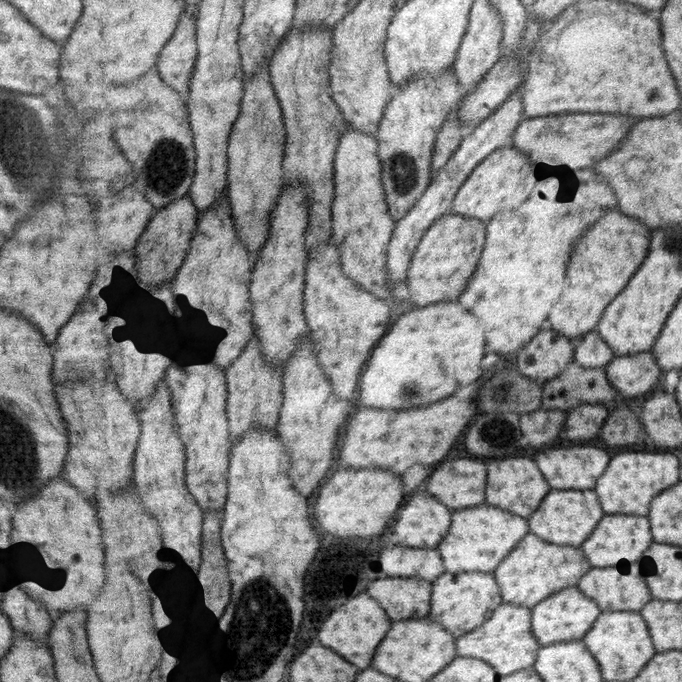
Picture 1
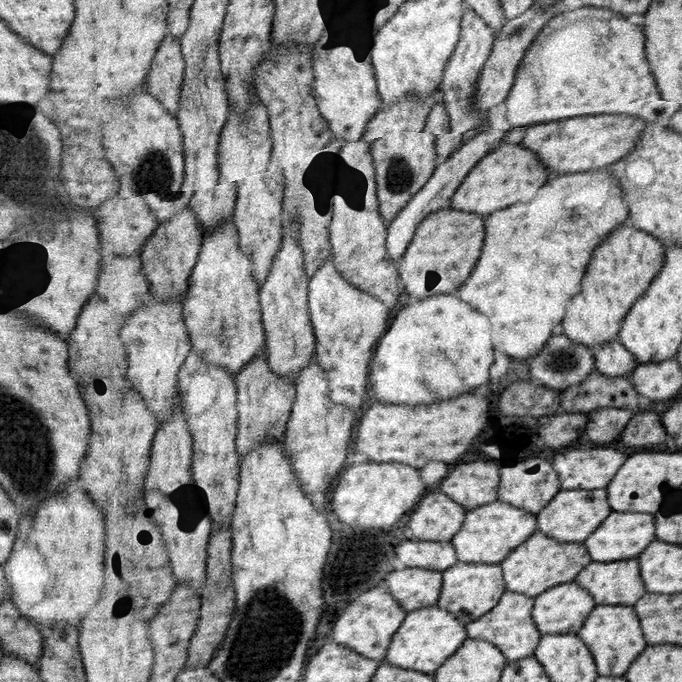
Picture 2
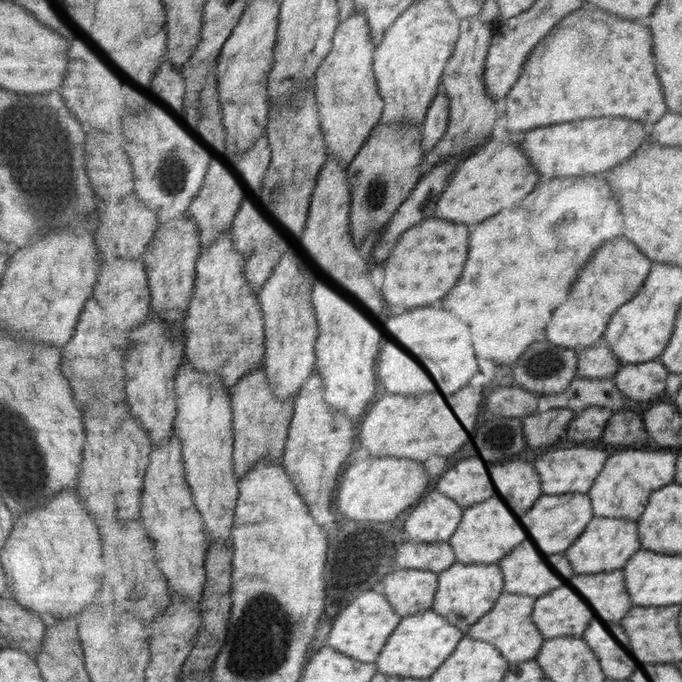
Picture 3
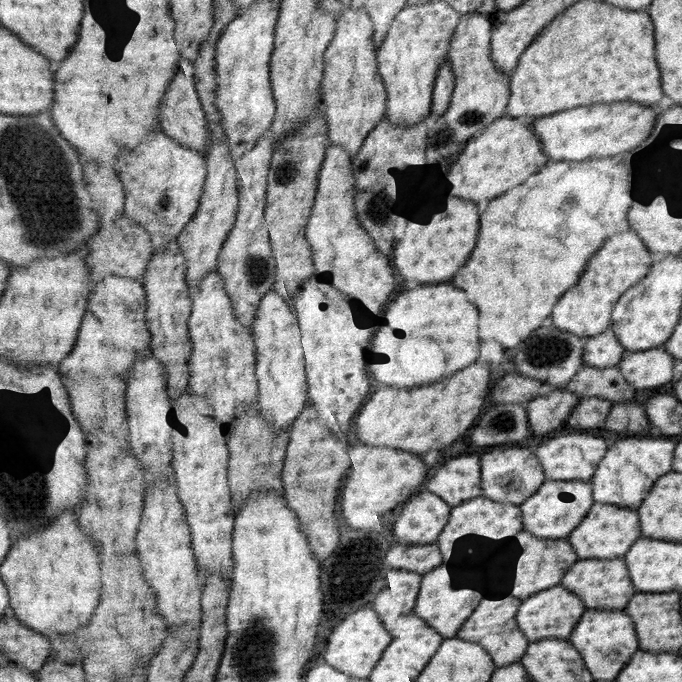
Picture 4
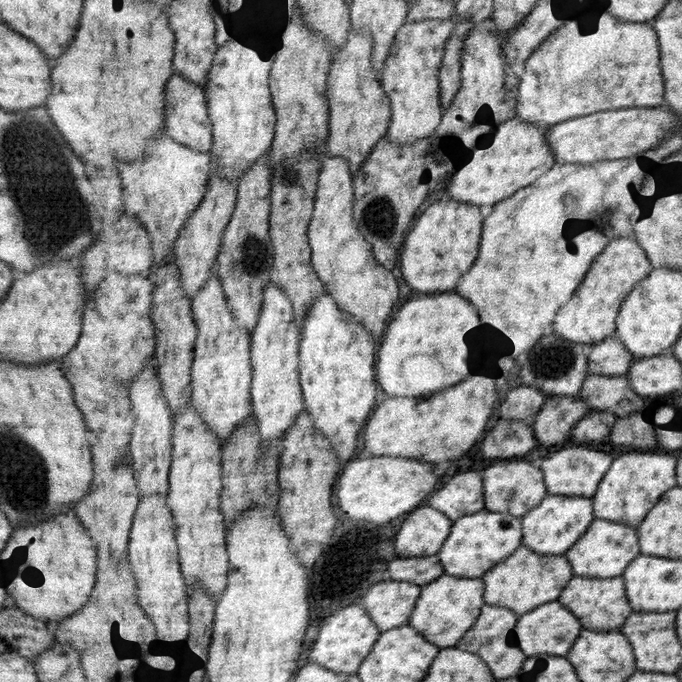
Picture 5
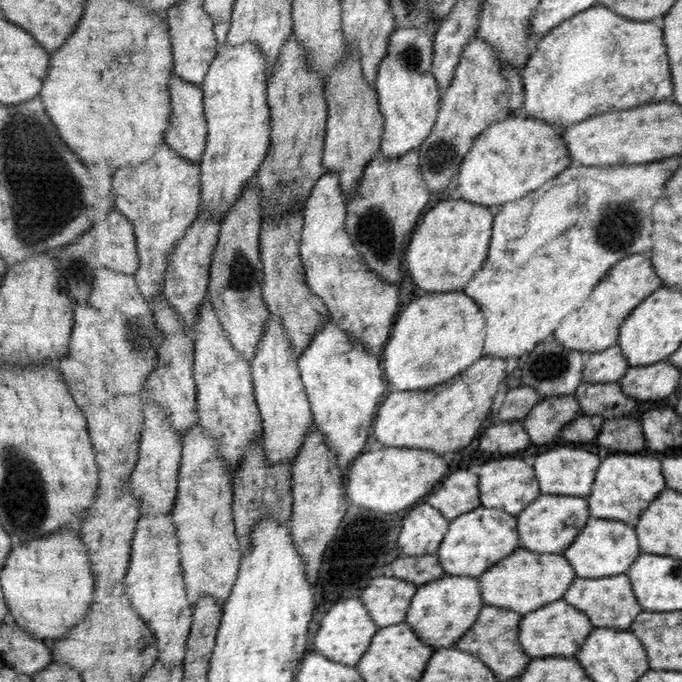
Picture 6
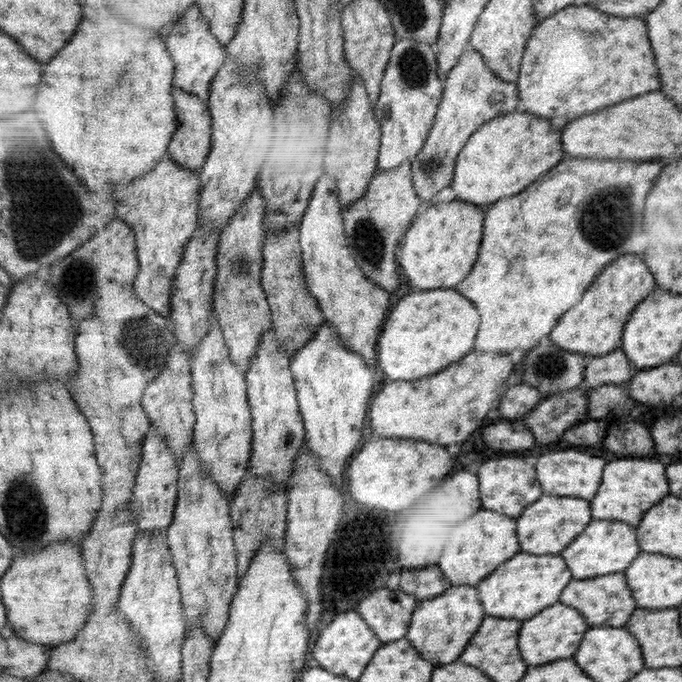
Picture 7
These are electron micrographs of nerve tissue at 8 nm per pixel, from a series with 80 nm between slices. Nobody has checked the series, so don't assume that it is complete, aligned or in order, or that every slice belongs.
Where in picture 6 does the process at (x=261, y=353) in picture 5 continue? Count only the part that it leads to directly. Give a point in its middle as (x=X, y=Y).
(x=284, y=403)

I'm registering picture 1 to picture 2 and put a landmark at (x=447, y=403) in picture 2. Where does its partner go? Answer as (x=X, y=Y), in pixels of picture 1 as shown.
(x=437, y=400)

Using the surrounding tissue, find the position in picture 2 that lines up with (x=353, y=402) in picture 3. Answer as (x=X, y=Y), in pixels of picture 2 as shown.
(x=351, y=404)

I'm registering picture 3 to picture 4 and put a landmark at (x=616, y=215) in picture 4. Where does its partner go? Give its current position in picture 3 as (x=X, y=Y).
(x=613, y=229)

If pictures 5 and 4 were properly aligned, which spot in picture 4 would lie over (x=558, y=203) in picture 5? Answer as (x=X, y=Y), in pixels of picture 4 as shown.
(x=558, y=199)

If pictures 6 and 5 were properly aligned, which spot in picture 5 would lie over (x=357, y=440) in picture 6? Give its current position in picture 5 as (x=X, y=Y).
(x=349, y=445)

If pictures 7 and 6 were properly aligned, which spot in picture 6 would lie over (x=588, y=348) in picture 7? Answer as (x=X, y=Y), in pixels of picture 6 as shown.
(x=588, y=349)

